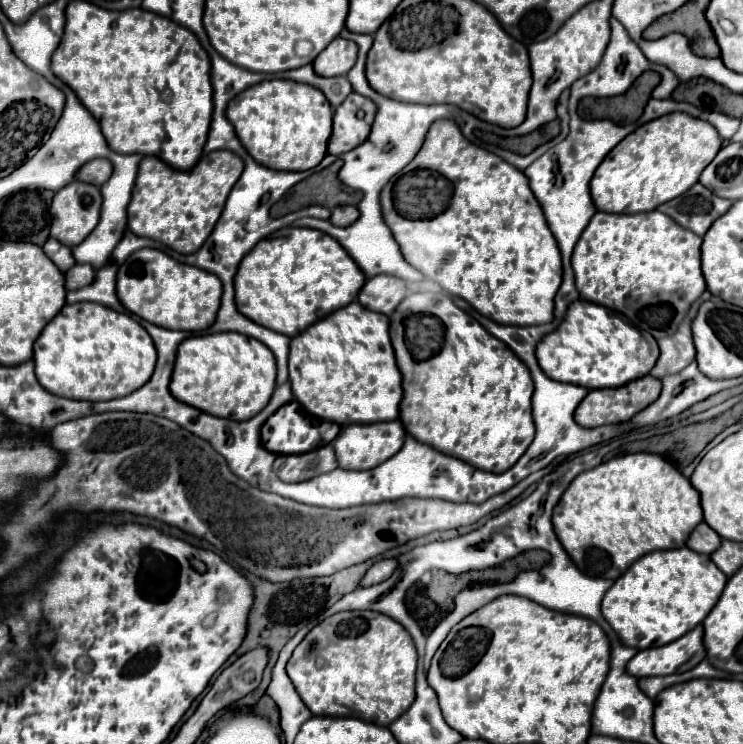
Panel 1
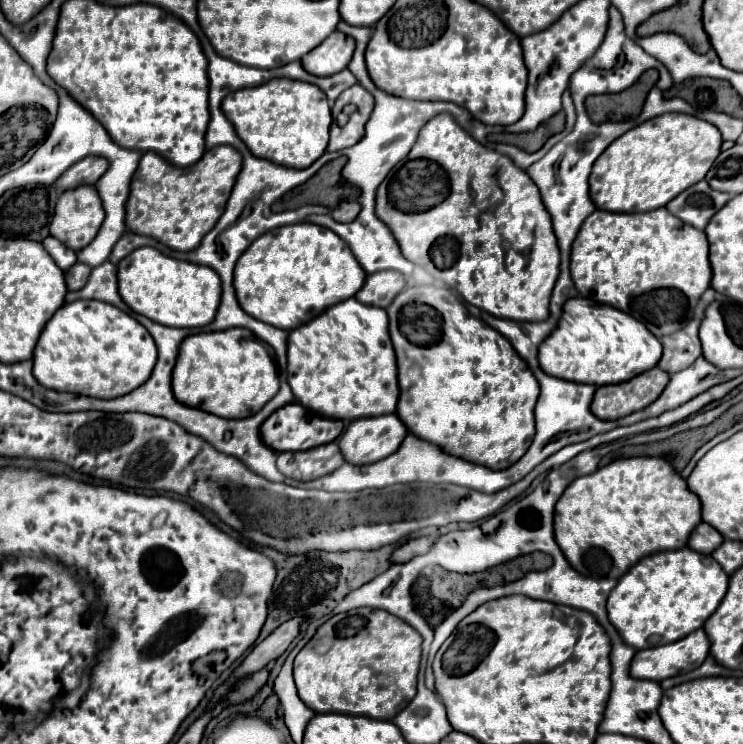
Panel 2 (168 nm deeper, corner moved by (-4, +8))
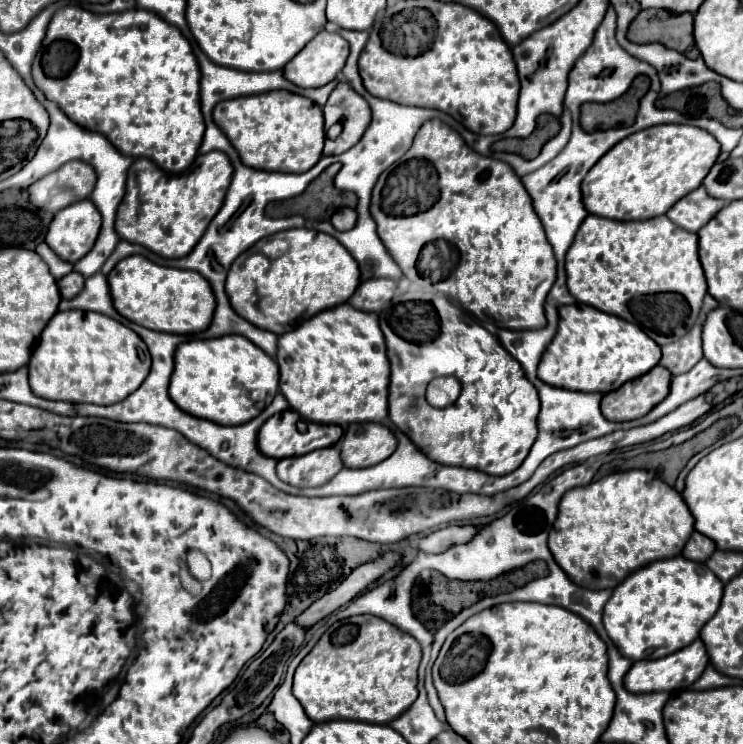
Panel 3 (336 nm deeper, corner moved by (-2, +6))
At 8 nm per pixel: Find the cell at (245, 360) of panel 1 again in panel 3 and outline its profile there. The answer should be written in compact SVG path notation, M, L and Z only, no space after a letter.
M240 334L210 340L188 340L176 350L170 398L180 410L196 418L206 418L226 426L244 424L256 418L272 402L276 390L278 364Z

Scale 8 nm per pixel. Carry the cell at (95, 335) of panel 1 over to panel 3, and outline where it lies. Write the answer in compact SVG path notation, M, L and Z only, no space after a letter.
M66 310L56 312L54 318L42 330L40 342L30 358L30 388L34 394L46 400L64 400L64 402L90 402L90 404L116 404L130 396L140 384L146 380L150 372L150 352L144 340L130 330L128 326L120 324L118 320L90 310Z

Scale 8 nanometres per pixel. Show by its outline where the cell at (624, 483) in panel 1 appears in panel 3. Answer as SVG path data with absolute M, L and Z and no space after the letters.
M624 470L604 476L588 486L568 490L558 508L558 518L550 530L548 546L558 566L568 574L572 582L582 588L602 590L616 588L630 572L662 558L678 556L694 532L694 516L688 510L680 492L662 482L650 470Z

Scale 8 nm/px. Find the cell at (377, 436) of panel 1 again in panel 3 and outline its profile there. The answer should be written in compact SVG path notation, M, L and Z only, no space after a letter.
M354 424L342 438L342 462L346 468L368 468L386 460L396 450L396 436L386 424Z

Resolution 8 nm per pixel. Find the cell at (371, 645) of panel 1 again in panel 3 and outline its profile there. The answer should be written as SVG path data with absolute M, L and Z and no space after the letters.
M362 614L334 622L294 672L294 696L312 722L362 720L388 724L410 708L416 690L420 644L378 616Z

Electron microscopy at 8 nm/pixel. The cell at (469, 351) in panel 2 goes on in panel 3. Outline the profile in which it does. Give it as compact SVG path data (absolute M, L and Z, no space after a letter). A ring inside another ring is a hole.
M406 292L392 302L398 306L390 318L400 318L400 326L392 326L396 334L390 330L386 314L380 312L380 328L392 366L388 396L388 418L392 424L434 462L474 468L492 476L504 476L516 470L536 440L536 416L540 408L536 388L526 378L518 360L514 360L486 328L468 322L466 318L472 316L442 294ZM440 376L454 376L462 386L458 400L446 408L430 406L424 396L428 382Z

